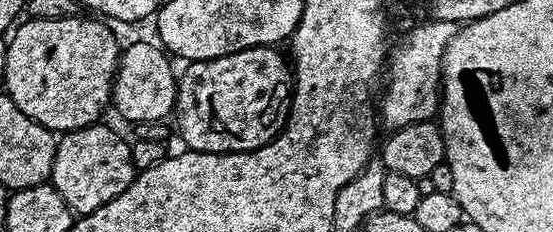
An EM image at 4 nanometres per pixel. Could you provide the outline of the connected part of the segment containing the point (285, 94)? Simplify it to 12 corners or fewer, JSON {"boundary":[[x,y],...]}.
{"boundary":[[275,46],[192,62],[174,117],[188,150],[282,131],[293,66]]}

